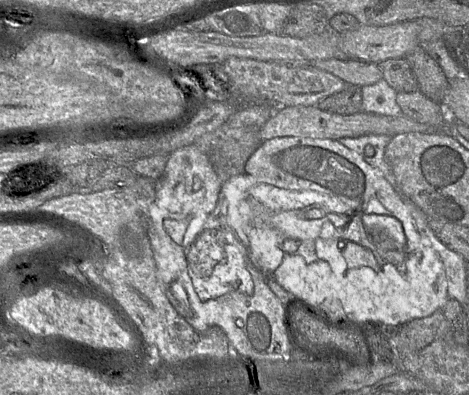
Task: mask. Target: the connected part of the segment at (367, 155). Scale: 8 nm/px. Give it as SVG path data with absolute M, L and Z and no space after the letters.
M368 134L356 138L341 138L338 141L357 152L369 165L379 169L389 183L396 187L392 169L385 160L385 150L392 137L394 136Z

